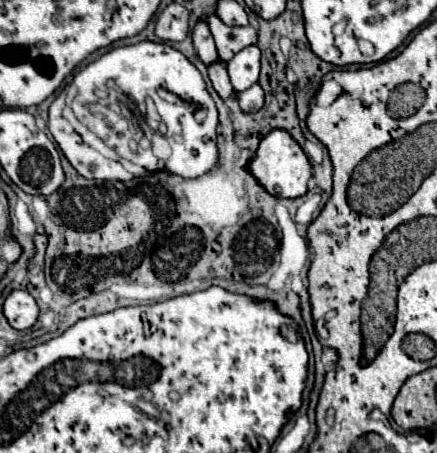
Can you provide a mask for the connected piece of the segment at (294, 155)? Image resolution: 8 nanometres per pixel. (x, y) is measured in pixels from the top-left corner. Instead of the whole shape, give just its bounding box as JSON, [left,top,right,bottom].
[249,130,311,198]

